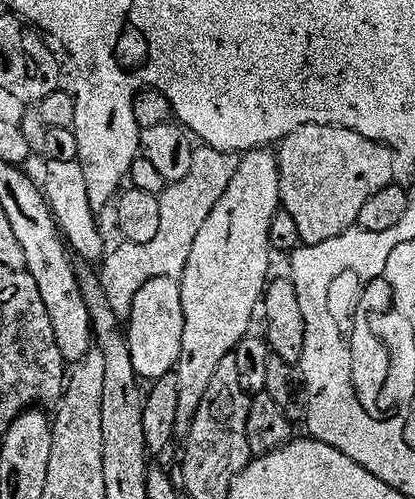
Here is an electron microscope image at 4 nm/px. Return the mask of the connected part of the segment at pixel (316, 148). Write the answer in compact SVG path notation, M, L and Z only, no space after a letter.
M318 124L301 125L280 142L284 205L293 213L302 239L333 237L351 228L371 197L395 180L389 144L373 141L354 129Z

